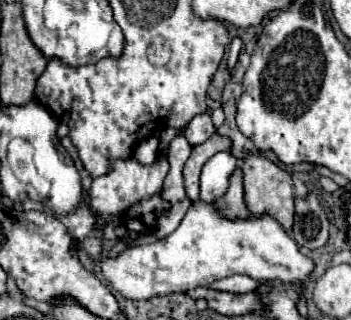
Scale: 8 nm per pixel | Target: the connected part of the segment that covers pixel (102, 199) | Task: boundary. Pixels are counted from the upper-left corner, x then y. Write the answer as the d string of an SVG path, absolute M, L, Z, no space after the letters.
M134 158L130 162L114 162L114 170L110 174L104 174L102 178L96 178L90 186L90 214L94 216L96 226L110 224L116 218L124 216L124 210L128 210L132 204L138 204L142 200L150 200L162 190L164 176L168 172L168 160L158 158L150 166L142 166Z

